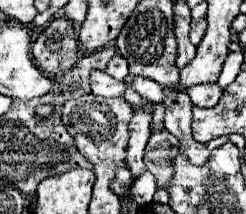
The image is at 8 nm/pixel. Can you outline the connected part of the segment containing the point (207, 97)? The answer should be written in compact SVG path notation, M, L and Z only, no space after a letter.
M217 83L199 84L195 87L182 89L182 91L190 96L192 104L202 106L202 108L216 106L223 94L223 89Z

